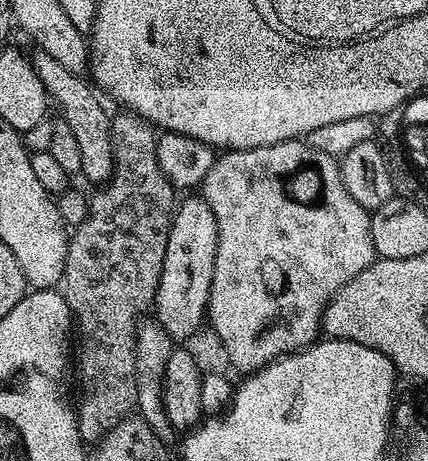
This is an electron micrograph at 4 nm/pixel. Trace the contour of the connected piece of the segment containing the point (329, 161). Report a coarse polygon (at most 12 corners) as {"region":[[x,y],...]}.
{"region":[[221,151],[208,326],[252,373],[378,258],[340,162]]}

